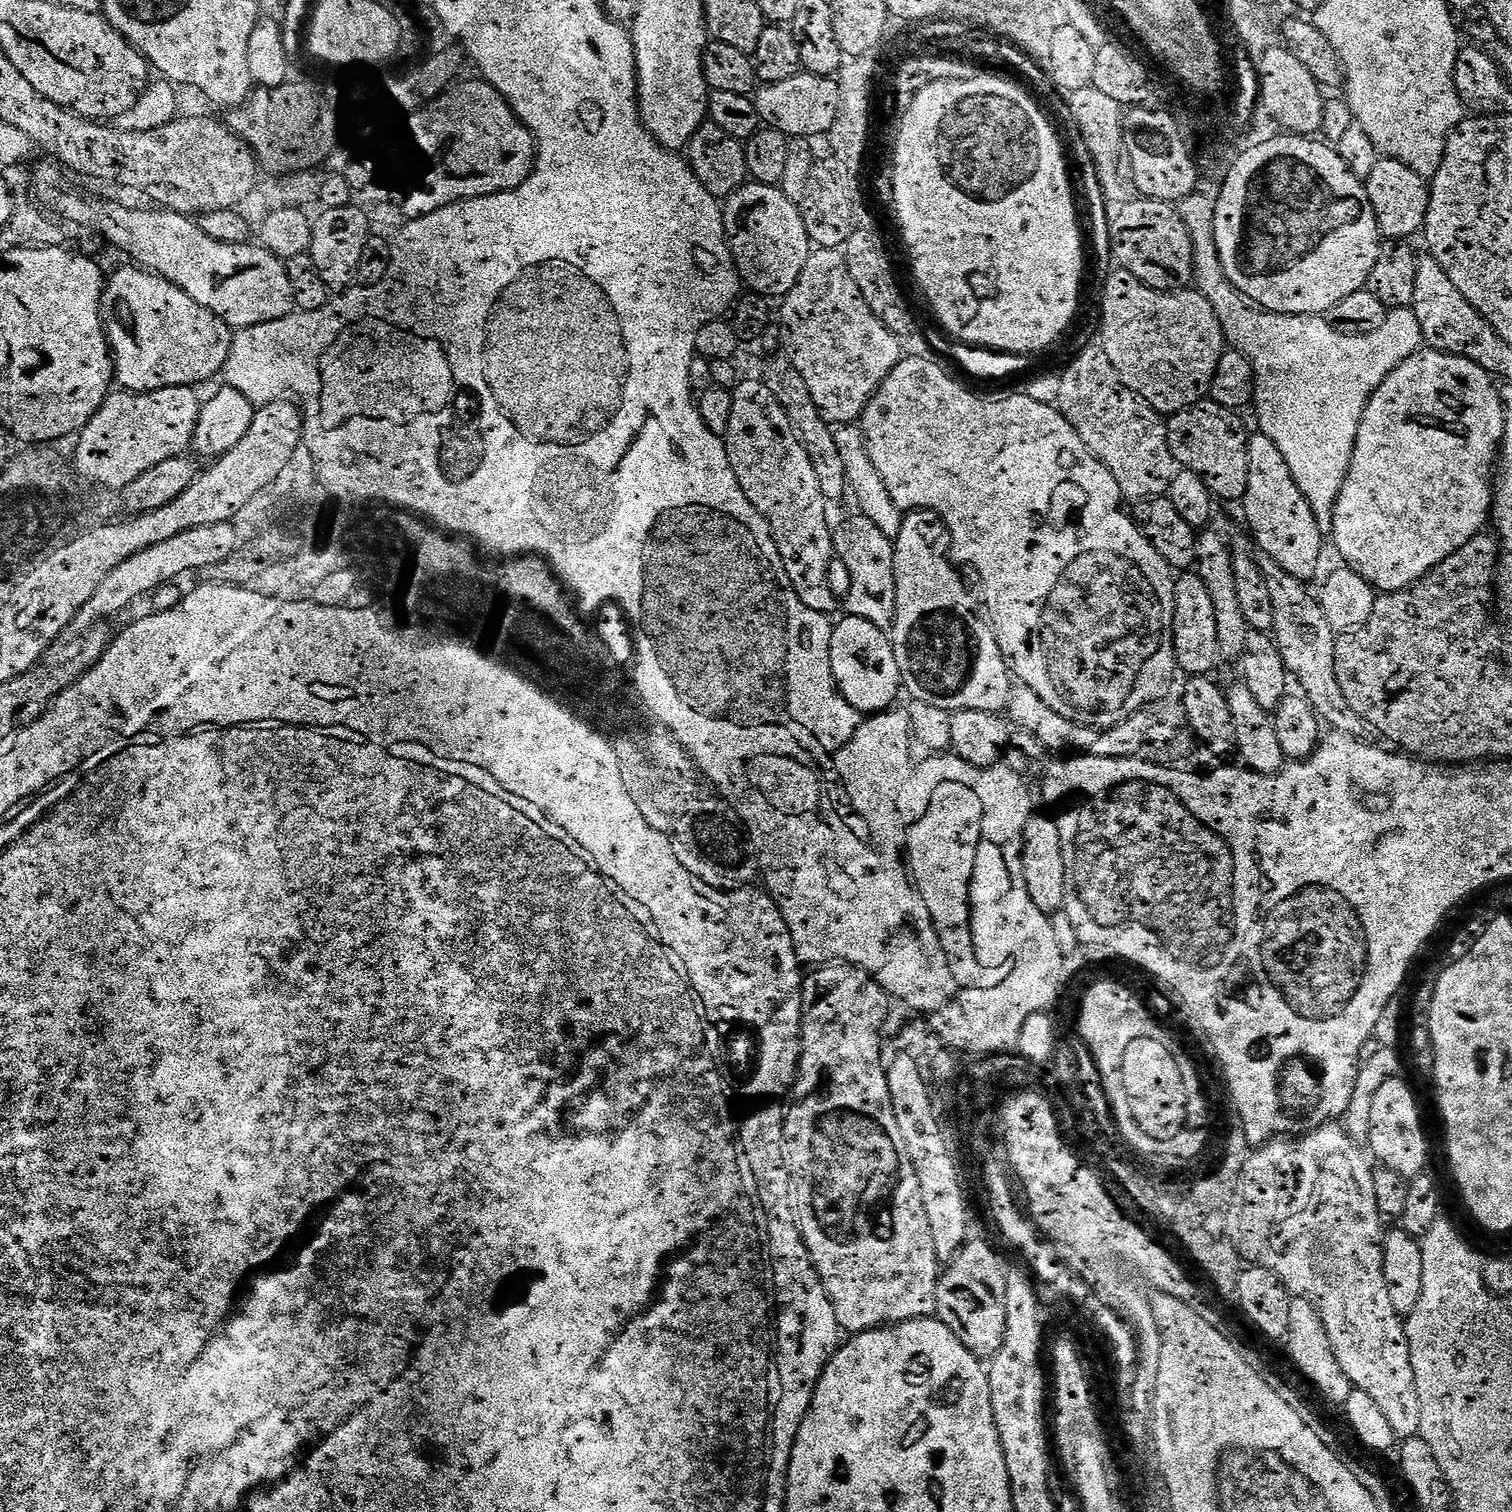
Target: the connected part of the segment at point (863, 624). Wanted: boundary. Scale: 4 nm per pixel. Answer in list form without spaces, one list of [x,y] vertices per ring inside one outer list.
[[[848,614],[841,624],[833,627],[830,666],[840,695],[861,714],[889,711],[897,703],[896,695],[902,692],[898,658],[894,658],[889,633],[874,626],[874,622],[866,622],[866,618]]]

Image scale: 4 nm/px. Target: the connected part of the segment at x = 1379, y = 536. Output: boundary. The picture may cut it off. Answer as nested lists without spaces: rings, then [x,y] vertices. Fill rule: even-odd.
[[[1421,350],[1415,352],[1410,358],[1406,358],[1406,362],[1399,364],[1385,378],[1382,386],[1374,390],[1362,414],[1362,422],[1358,426],[1358,438],[1352,451],[1350,470],[1347,478],[1344,479],[1340,496],[1336,500],[1336,510],[1332,515],[1330,525],[1332,540],[1336,543],[1341,558],[1344,559],[1341,561],[1357,572],[1366,583],[1376,580],[1376,584],[1380,584],[1380,588],[1386,592],[1397,592],[1410,587],[1416,580],[1421,580],[1427,572],[1434,570],[1434,566],[1441,564],[1450,554],[1465,548],[1466,542],[1470,542],[1470,538],[1474,538],[1474,534],[1480,532],[1481,521],[1485,520],[1484,511],[1487,510],[1488,503],[1492,500],[1492,492],[1488,489],[1488,469],[1492,461],[1493,447],[1501,446],[1503,443],[1505,423],[1506,413],[1500,401],[1497,385],[1493,377],[1489,376],[1486,370],[1482,370],[1482,366],[1466,358],[1431,350]]]

